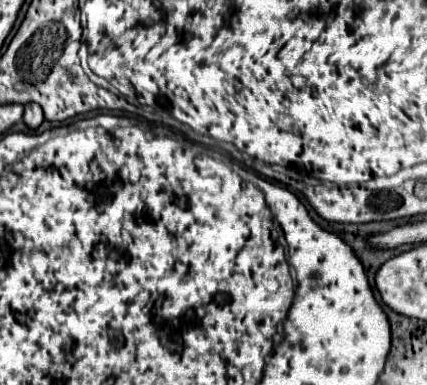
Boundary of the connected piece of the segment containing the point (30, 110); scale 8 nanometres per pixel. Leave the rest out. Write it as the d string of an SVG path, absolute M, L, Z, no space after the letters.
M27 103L25 105L25 115L23 115L23 121L31 127L31 129L37 129L41 123L43 123L43 109L41 105L37 103Z

